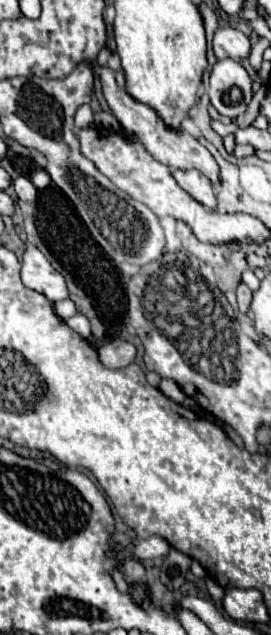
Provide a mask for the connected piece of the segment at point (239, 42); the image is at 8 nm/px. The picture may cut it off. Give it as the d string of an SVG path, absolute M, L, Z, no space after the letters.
M223 26L215 32L215 38L213 38L213 50L215 50L215 56L221 60L221 58L233 58L233 60L241 60L241 58L247 58L249 56L249 38L237 30L237 28L231 28L231 26Z

